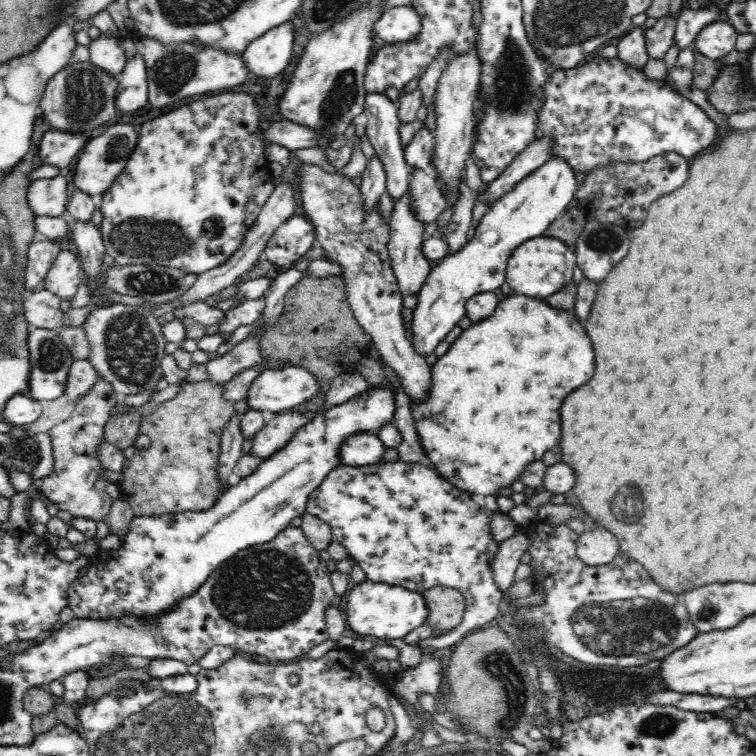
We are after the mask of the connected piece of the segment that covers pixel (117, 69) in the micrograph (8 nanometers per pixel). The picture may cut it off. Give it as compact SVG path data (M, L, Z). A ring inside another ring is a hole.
M103 35L90 44L89 62L96 68L108 73L112 77L118 77L127 66L124 51L118 46L120 38L106 38Z

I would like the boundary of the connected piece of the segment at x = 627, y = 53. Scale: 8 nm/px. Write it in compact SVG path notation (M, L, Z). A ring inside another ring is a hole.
M633 27L628 34L619 38L617 45L617 58L634 71L642 71L649 60L644 31L644 27Z

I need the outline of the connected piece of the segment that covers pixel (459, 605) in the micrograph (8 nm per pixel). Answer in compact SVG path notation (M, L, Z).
M438 585L422 591L427 608L427 625L440 633L456 629L464 618L465 600L461 592L452 587Z

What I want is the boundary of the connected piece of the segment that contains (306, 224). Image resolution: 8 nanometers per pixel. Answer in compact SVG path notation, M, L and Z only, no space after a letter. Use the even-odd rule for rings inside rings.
M293 215L268 240L263 257L275 263L275 272L294 266L312 248L313 225L304 215Z

